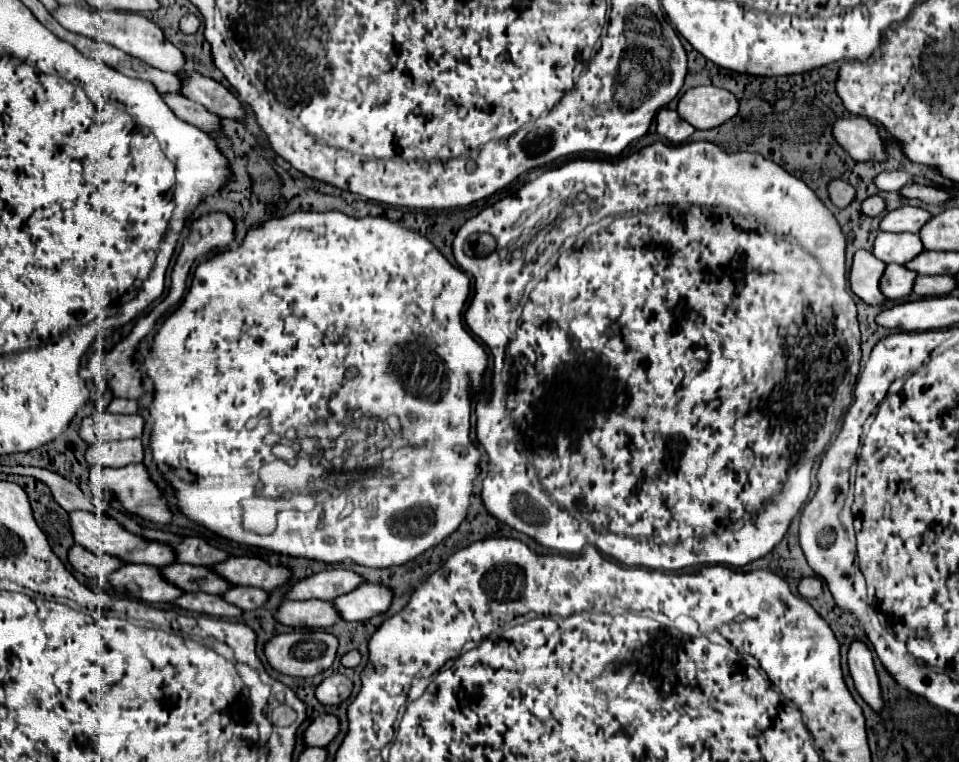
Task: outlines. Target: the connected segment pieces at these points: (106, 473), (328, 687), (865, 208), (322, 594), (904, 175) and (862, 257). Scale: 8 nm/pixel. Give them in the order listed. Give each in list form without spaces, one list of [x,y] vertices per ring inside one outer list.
[[[128,464],[128,466],[122,466],[122,468],[90,466],[88,484],[90,484],[92,492],[100,490],[100,492],[106,494],[106,498],[116,498],[128,514],[140,516],[140,518],[156,522],[156,524],[168,524],[172,520],[172,512],[166,506],[166,498],[154,486],[154,482],[148,478],[148,470],[146,470],[144,464]]]
[[[332,674],[332,676],[328,676],[320,682],[314,696],[320,704],[334,706],[334,704],[340,704],[340,702],[348,700],[350,692],[352,692],[352,682],[342,674]]]
[[[870,196],[862,202],[862,212],[866,216],[878,216],[884,210],[884,200],[880,196]]]
[[[332,568],[296,582],[286,592],[286,600],[334,600],[336,596],[352,592],[362,582],[362,576],[358,576],[352,570]]]
[[[894,170],[894,172],[880,172],[874,178],[874,184],[878,190],[882,192],[898,192],[904,184],[908,184],[912,180],[912,176],[904,170]]]
[[[858,250],[854,254],[854,262],[848,274],[848,284],[850,290],[864,300],[866,304],[882,304],[886,298],[880,292],[878,284],[880,284],[880,276],[884,272],[886,264],[880,262],[872,252],[868,250]]]

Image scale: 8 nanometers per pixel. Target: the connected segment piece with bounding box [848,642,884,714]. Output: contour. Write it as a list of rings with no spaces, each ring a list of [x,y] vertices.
[[[854,642],[850,646],[848,666],[850,666],[850,674],[854,678],[854,686],[856,686],[858,694],[864,698],[864,702],[868,706],[872,706],[874,712],[880,714],[884,708],[880,682],[878,682],[876,670],[874,670],[874,664],[872,664],[872,654],[862,642]]]

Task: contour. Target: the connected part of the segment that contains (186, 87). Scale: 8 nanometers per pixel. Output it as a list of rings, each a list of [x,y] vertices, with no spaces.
[[[186,72],[180,78],[180,94],[192,102],[202,104],[216,116],[228,116],[232,120],[240,120],[244,116],[242,104],[236,96],[230,94],[222,84],[212,78],[206,78],[198,72]]]

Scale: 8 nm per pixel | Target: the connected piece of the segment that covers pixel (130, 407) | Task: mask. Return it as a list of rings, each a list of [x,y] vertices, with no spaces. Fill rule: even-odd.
[[[114,398],[114,400],[110,402],[110,406],[108,406],[108,408],[104,408],[104,410],[110,410],[112,414],[136,414],[138,404],[136,404],[136,400],[122,400],[122,398]]]

